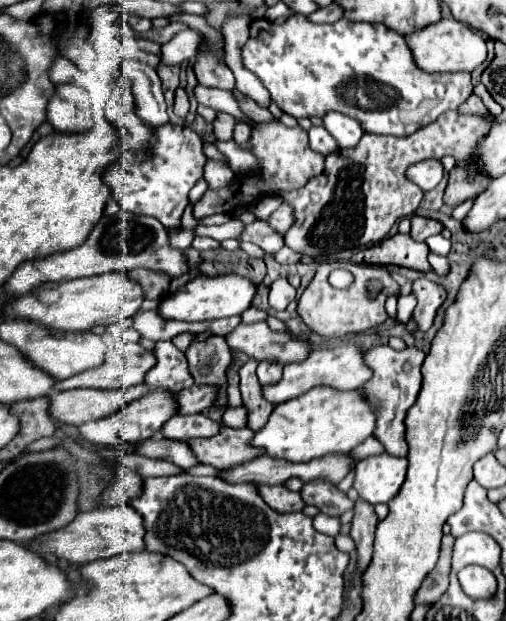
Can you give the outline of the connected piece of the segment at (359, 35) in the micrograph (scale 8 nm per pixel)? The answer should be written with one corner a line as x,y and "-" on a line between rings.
293,16
283,24
275,24
275,22
267,22
263,18
257,18
251,22
251,36
247,40
247,44
243,46
243,65
248,62
248,68
259,76
261,82
265,84
269,90
272,100
281,108
285,110
285,114
291,114
295,120
299,118
313,118
319,116
323,118
325,112
341,112
353,120
357,120
361,124
361,128
369,134
389,134
389,136
397,136
397,138
405,138
413,132
417,132
419,128
431,124
433,120
437,120
437,116
441,116
447,110
455,110
463,100
469,98
469,94
473,92
473,84
471,84
471,74
469,72
447,72
447,74
427,74
423,70
419,70
413,64
411,52
403,40
401,34
385,28
385,24
371,24
371,22
351,22
351,20
337,20
333,24
313,24
309,22
305,16

